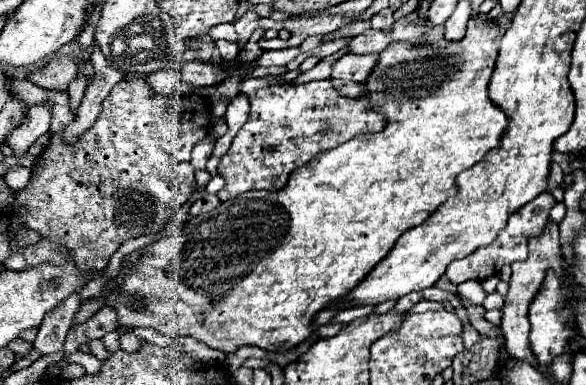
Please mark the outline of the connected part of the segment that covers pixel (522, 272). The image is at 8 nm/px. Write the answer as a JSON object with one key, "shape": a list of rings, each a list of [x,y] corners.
{"shape":[[[548,218],[548,226],[544,228],[544,234],[540,234],[540,238],[530,238],[528,240],[528,258],[524,262],[514,262],[512,264],[512,278],[510,278],[510,290],[506,294],[506,302],[502,306],[502,334],[506,340],[506,350],[510,356],[520,358],[520,360],[528,360],[530,364],[538,366],[530,344],[528,344],[528,332],[530,332],[530,322],[528,322],[528,306],[532,302],[532,298],[536,296],[536,292],[542,286],[542,280],[548,272],[548,268],[552,268],[554,272],[562,274],[564,272],[564,258],[562,258],[562,250],[560,250],[560,236],[558,236],[558,222],[554,222],[552,218]]]}

